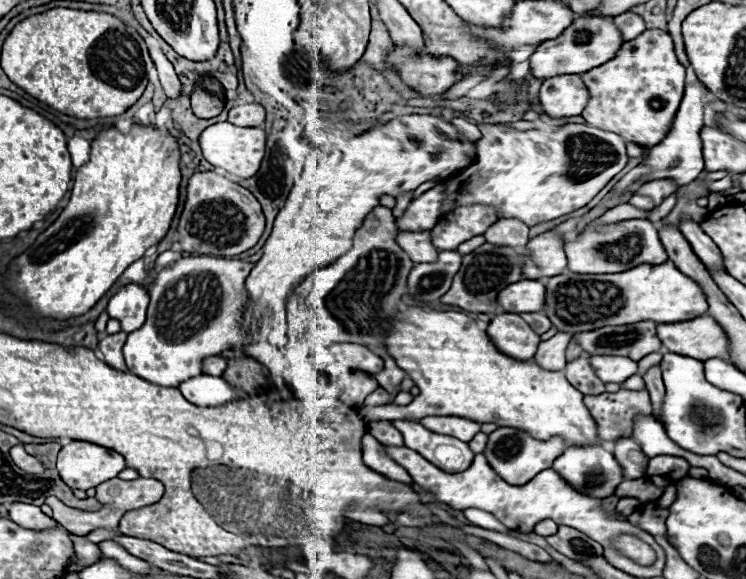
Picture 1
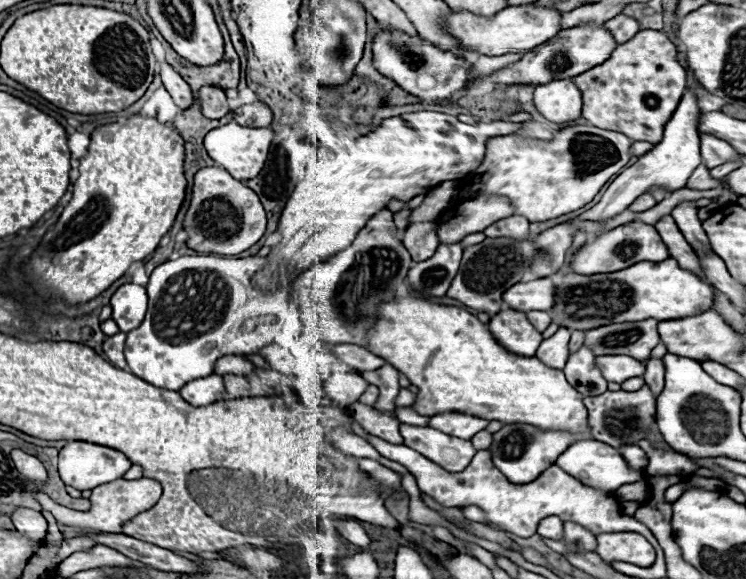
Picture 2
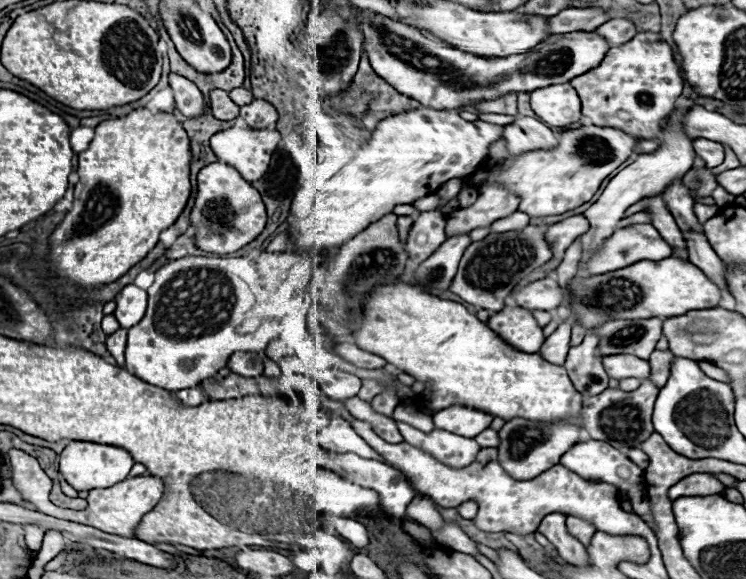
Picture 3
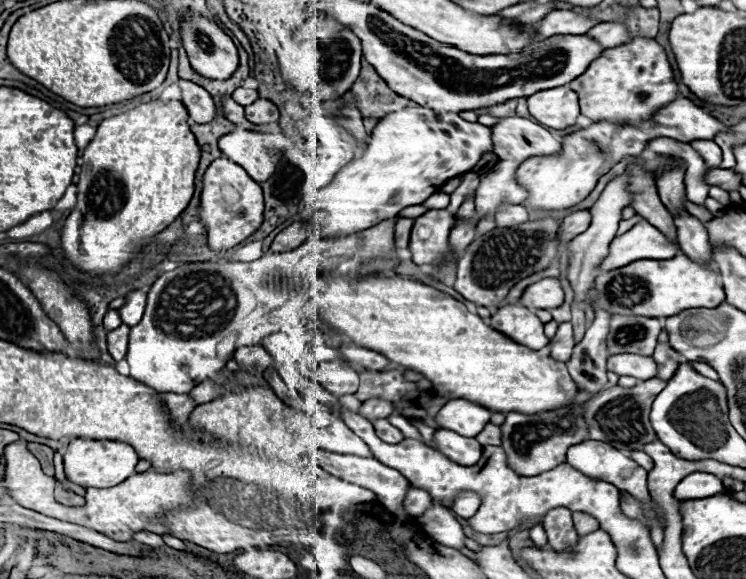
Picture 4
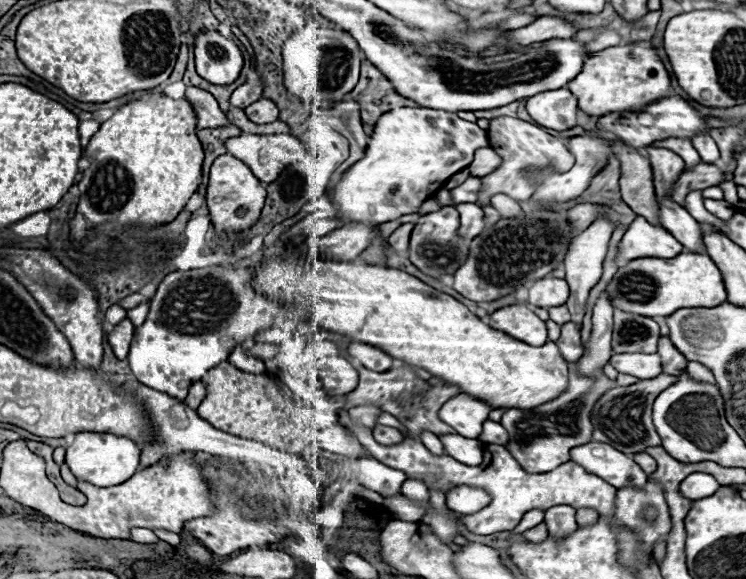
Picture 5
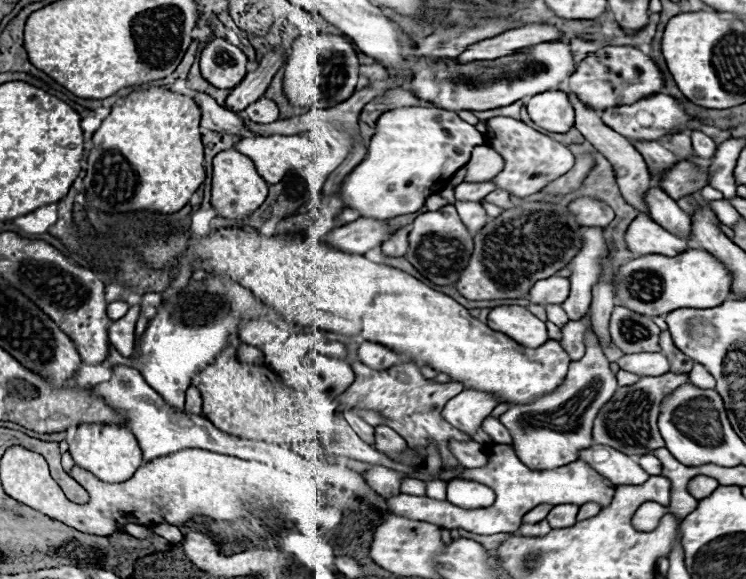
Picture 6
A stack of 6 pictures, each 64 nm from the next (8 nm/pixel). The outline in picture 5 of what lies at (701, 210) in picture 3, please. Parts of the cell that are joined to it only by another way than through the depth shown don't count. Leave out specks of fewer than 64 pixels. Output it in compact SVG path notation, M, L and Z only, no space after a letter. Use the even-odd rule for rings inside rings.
M698 164L692 170L684 170L676 182L676 188L672 192L672 200L681 206L685 203L686 194L690 190L704 190L710 186L718 186L726 180L726 174L714 166L714 164Z

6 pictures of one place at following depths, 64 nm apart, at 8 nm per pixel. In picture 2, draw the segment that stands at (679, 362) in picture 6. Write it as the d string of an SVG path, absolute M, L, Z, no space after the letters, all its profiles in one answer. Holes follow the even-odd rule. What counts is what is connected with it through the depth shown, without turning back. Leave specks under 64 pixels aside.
M650 358L646 364L644 380L650 386L654 398L660 396L660 390L664 390L664 364L660 358Z

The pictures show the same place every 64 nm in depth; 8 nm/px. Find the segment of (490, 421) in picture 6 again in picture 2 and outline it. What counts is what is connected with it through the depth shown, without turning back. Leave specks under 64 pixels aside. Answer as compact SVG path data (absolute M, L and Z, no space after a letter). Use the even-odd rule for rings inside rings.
M486 430L478 432L478 434L472 438L472 446L474 446L476 450L486 450L490 444L492 444L492 434L486 432Z

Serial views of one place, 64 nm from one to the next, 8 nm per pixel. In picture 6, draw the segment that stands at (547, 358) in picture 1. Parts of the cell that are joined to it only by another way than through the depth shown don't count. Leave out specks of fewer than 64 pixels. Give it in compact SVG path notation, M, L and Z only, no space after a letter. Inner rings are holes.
M582 318L582 320L576 320L576 322L570 320L562 328L560 344L568 352L570 360L576 360L576 358L584 356L584 330L586 330L586 326L588 326L588 318Z

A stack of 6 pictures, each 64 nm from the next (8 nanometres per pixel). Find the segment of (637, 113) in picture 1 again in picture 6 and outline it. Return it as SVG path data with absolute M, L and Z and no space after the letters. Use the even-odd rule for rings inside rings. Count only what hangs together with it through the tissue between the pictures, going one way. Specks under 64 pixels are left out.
M606 46L590 52L578 64L576 72L568 78L568 88L580 98L580 102L586 102L590 110L602 112L608 106L626 106L640 98L648 98L648 94L658 94L664 88L664 76L656 62L640 48Z

